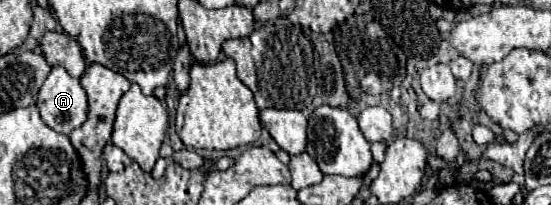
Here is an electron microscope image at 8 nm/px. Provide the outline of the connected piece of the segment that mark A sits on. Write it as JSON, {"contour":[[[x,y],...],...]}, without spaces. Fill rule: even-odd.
{"contour":[[[53,67],[45,79],[37,107],[43,121],[57,133],[69,135],[87,121],[87,95],[79,79],[71,77],[63,67]]]}

